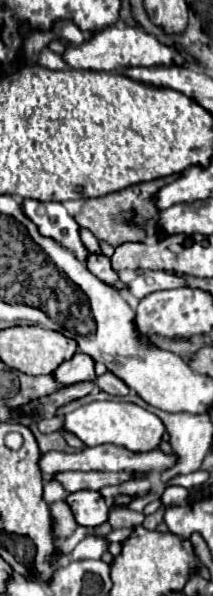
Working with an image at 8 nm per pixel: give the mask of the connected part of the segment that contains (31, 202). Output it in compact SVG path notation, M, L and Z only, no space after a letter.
M27 199L23 203L23 211L39 227L41 235L53 237L57 243L71 249L77 259L81 261L87 259L89 251L81 243L79 225L61 203L43 203L35 199Z

